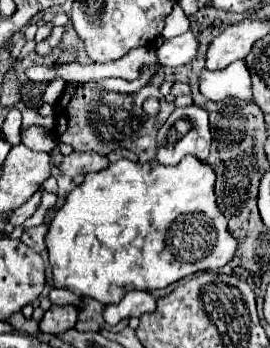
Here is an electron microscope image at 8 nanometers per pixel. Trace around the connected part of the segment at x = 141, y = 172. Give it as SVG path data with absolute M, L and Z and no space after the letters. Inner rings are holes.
M185 157L181 159L175 167L165 167L159 165L157 161L151 163L133 163L127 159L121 159L117 163L111 163L107 169L99 171L99 173L87 173L85 181L81 185L77 185L69 195L67 201L63 203L63 207L55 213L49 231L45 235L45 245L47 245L47 253L49 253L49 263L53 267L53 285L57 289L69 289L81 297L89 297L95 299L103 305L111 305L111 303L119 303L123 299L123 295L127 291L153 291L153 289L165 289L167 285L193 275L197 271L207 271L207 269L219 269L223 265L227 265L237 249L237 239L231 237L231 233L227 231L227 219L223 217L223 213L219 211L217 203L215 203L215 193L213 193L213 185L215 185L215 175L213 169L195 159L195 157Z

